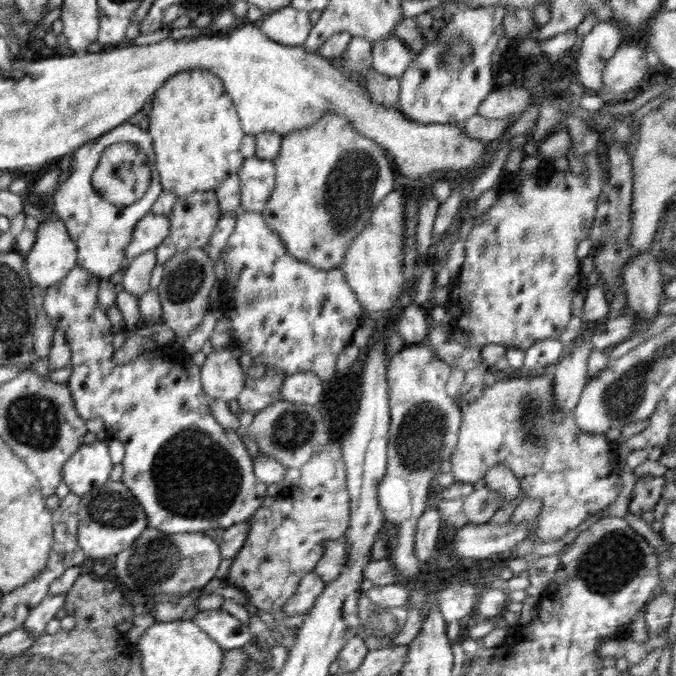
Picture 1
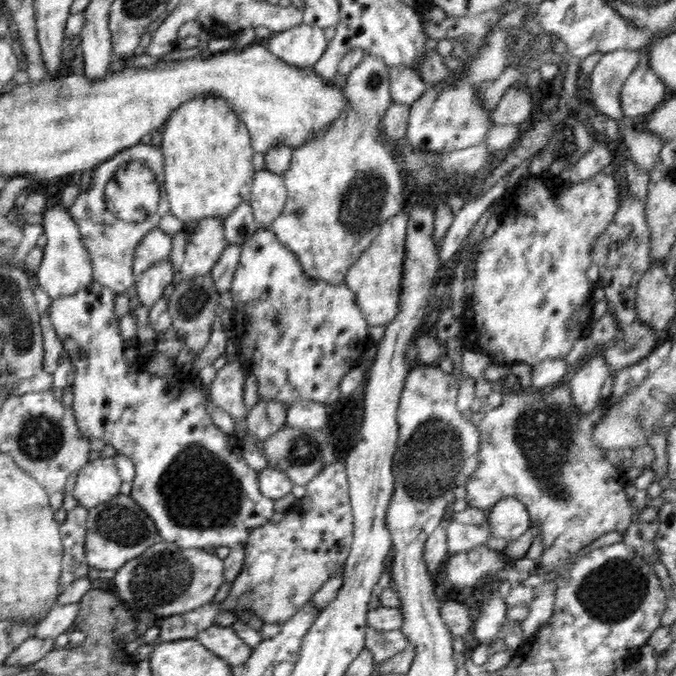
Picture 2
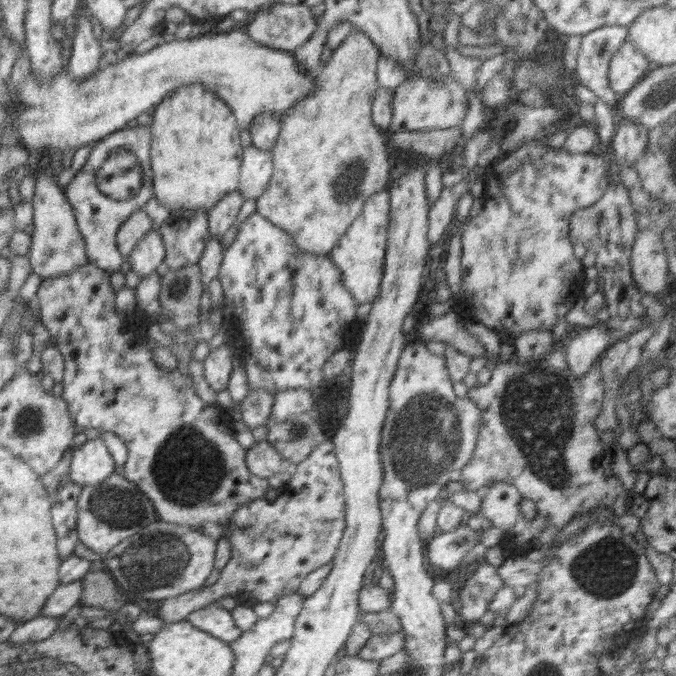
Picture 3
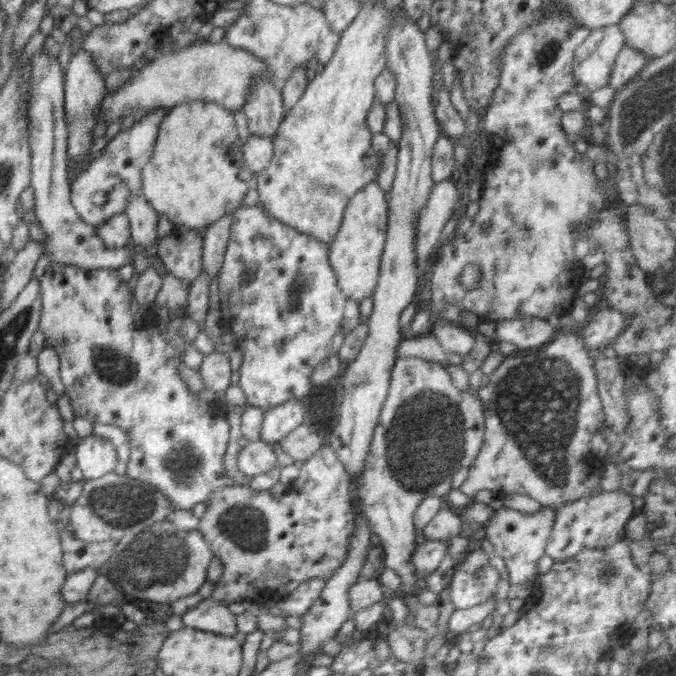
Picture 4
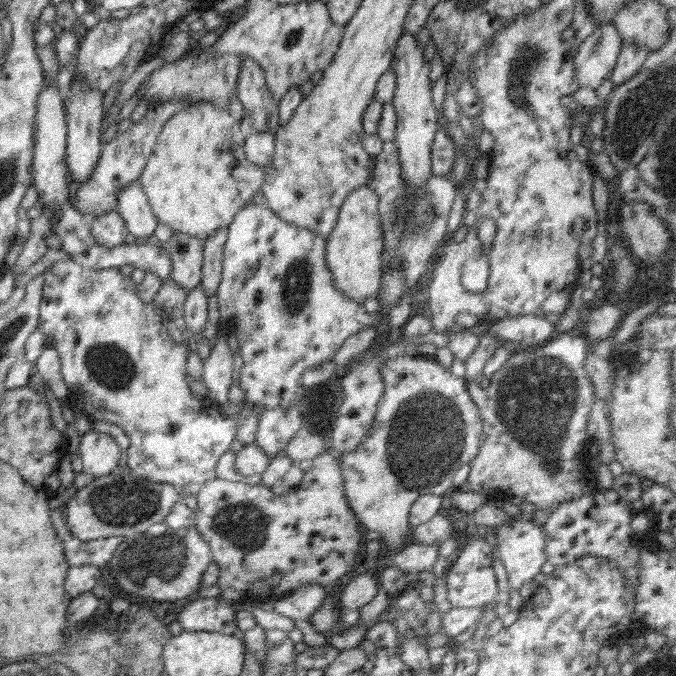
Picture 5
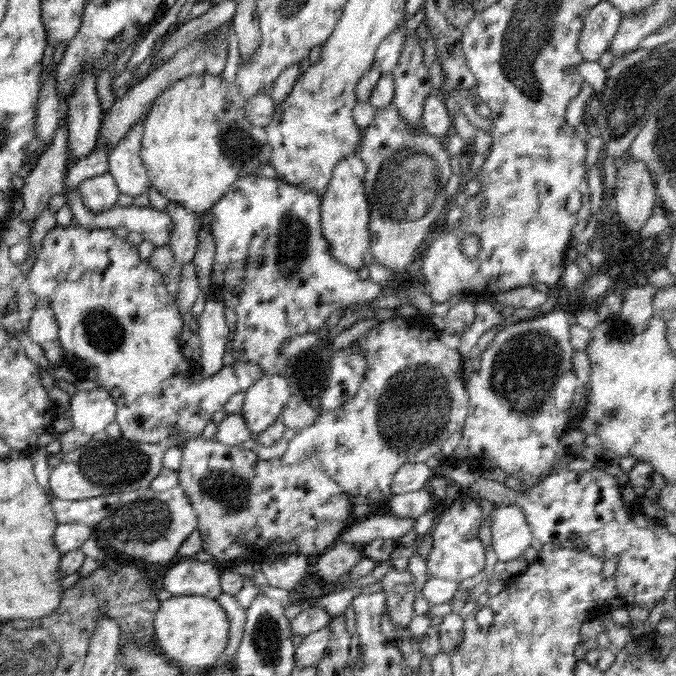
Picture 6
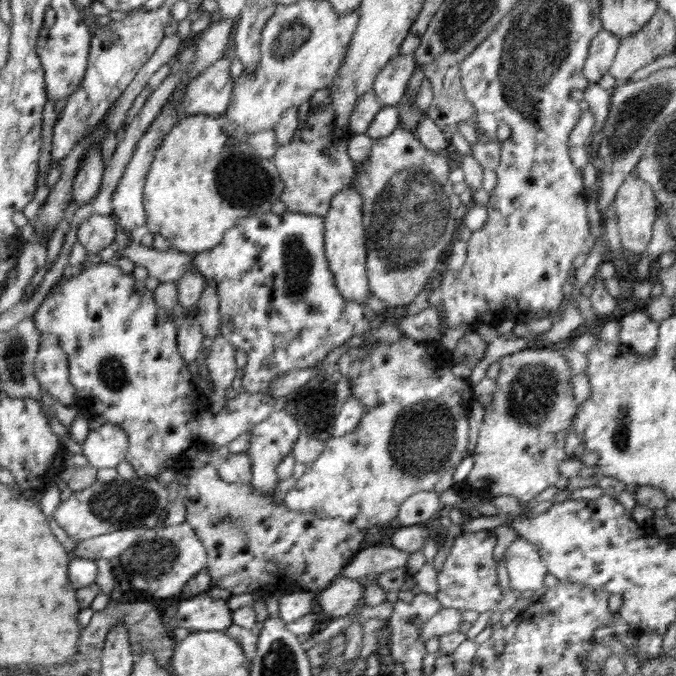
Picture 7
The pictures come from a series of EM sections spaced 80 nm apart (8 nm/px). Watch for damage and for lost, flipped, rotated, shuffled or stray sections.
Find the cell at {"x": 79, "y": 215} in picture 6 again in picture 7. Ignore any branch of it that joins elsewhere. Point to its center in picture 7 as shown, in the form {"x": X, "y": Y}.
{"x": 278, "y": 302}

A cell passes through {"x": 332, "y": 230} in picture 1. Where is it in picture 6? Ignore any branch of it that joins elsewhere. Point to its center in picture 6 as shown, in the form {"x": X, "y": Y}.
{"x": 314, "y": 130}

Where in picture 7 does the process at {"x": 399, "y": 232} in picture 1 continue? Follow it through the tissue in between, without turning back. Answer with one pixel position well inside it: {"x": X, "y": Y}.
{"x": 345, "y": 238}

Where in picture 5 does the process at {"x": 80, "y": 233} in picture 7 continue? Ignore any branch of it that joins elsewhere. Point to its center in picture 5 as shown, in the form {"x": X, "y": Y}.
{"x": 109, "y": 230}

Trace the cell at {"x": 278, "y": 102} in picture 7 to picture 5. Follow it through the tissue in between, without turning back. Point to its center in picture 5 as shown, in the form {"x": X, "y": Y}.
{"x": 292, "y": 42}

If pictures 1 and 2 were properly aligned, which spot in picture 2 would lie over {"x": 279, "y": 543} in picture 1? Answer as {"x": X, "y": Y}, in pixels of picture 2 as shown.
{"x": 285, "y": 562}

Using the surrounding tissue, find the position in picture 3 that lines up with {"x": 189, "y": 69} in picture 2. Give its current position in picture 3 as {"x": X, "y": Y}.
{"x": 176, "y": 51}

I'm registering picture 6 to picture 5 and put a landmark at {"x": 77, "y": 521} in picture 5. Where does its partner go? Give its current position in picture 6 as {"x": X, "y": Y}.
{"x": 66, "y": 482}

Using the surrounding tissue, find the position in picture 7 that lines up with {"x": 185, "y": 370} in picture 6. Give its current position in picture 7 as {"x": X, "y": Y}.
{"x": 193, "y": 406}

